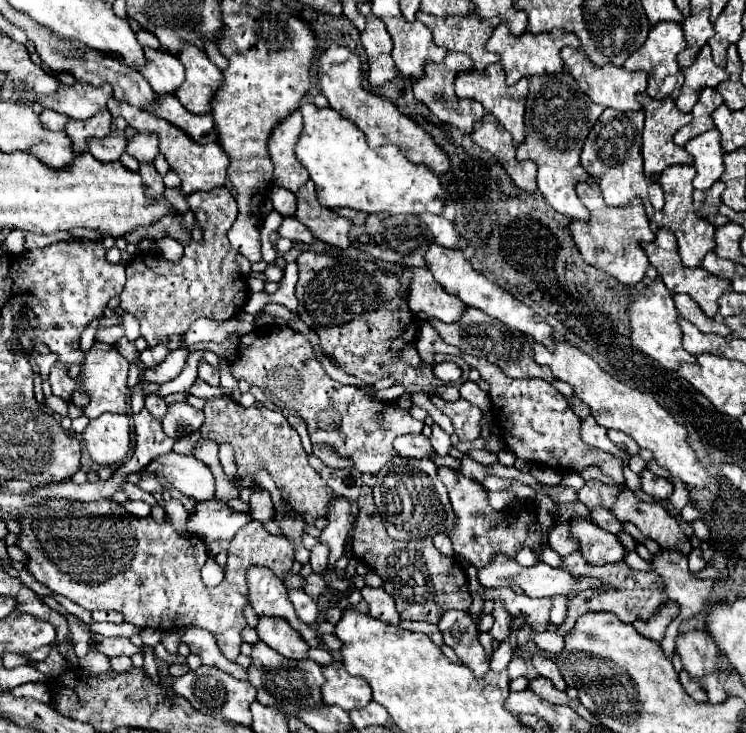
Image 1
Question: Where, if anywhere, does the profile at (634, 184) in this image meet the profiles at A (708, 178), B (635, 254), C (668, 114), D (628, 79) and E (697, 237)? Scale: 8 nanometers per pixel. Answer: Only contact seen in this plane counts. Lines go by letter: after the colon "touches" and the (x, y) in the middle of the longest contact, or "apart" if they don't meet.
A: apart
B: touches (611, 205)
C: touches (641, 148)
D: touches (622, 111)
E: touches (663, 198)

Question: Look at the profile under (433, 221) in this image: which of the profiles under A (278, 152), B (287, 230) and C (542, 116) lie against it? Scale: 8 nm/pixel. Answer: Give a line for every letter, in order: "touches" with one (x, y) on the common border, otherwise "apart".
A: apart
B: apart
C: apart

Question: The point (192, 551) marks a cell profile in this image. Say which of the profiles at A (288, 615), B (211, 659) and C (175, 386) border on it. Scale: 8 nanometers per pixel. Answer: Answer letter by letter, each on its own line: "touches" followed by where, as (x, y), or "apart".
A: touches (247, 579)
B: touches (213, 636)
C: apart

